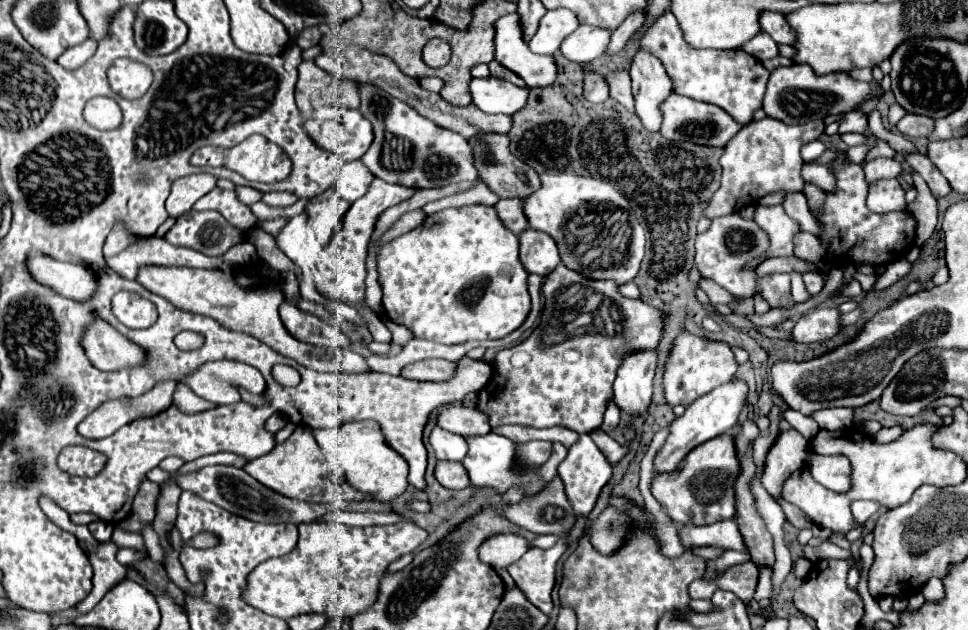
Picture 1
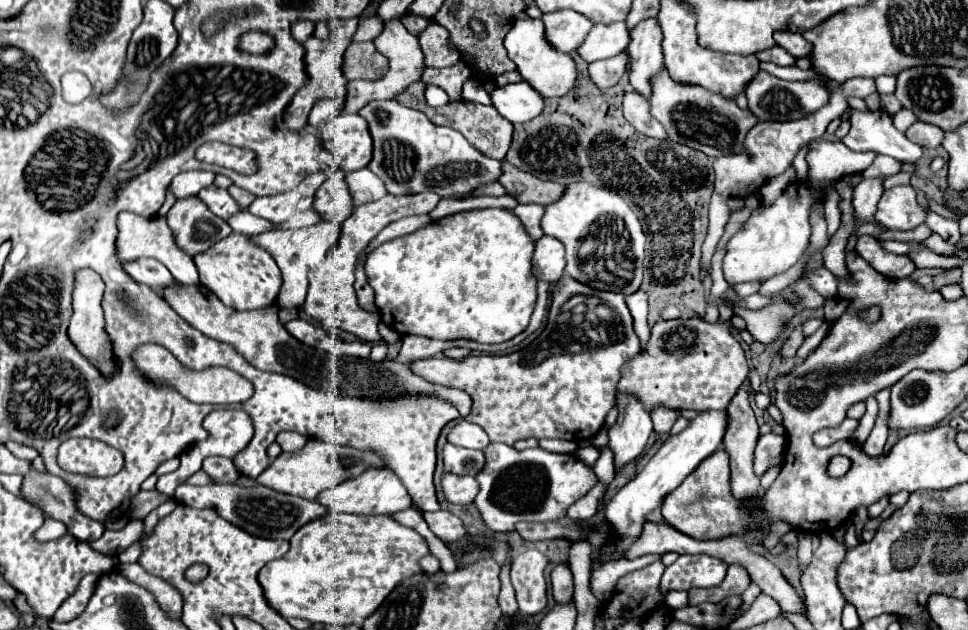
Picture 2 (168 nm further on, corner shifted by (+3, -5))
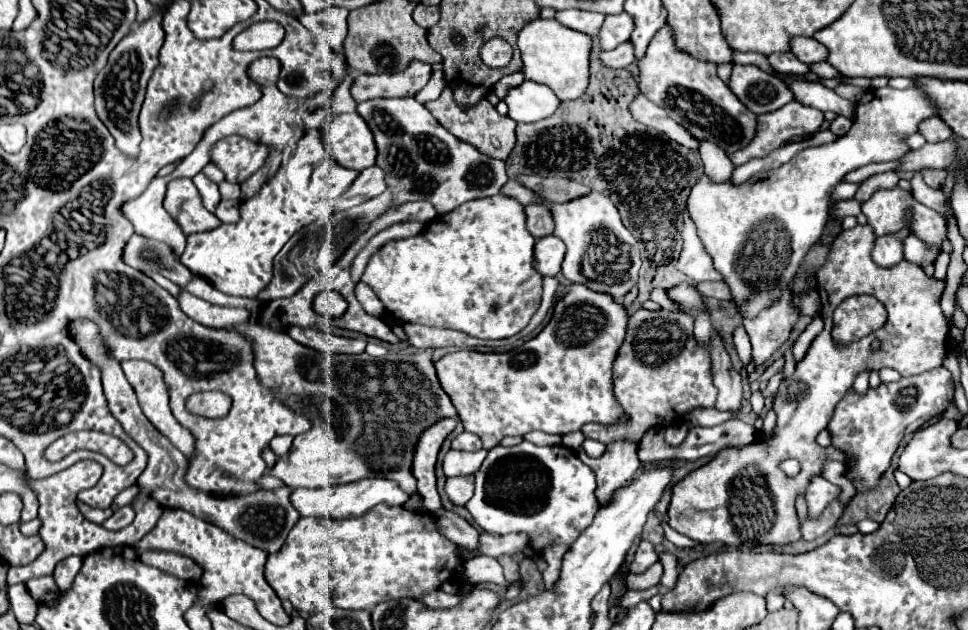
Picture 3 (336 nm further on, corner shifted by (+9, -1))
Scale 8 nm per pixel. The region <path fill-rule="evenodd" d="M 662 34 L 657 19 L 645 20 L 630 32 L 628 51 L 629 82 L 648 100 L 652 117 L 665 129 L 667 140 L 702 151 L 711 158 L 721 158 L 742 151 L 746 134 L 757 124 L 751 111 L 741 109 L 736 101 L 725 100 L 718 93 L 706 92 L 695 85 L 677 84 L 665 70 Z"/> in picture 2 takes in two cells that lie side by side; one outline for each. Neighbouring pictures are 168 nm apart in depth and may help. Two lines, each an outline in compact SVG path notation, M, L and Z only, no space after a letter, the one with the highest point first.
M656 18L643 21L630 32L627 46L629 82L635 92L647 100L653 92L653 79L665 70L661 42Z
M666 70L656 75L653 79L653 92L648 102L652 117L661 123L665 129L667 140L685 145L696 151L702 151L711 158L721 158L725 155L734 155L742 151L746 134L757 124L758 119L751 111L741 109L736 101L725 100L718 93L706 92L695 85L677 84L671 80Z

